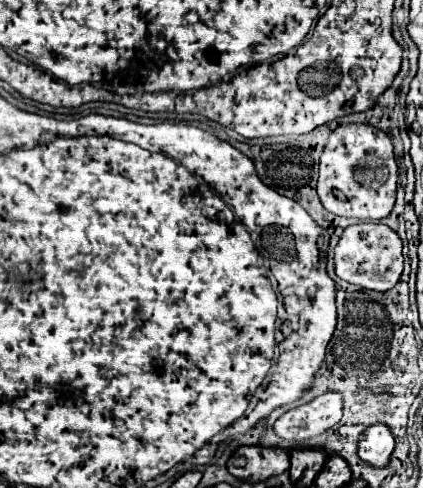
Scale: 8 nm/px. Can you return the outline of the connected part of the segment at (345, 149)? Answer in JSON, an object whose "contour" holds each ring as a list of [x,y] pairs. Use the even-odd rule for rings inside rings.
{"contour":[[[340,125],[330,133],[330,139],[320,157],[320,177],[318,177],[318,195],[324,205],[334,215],[354,217],[360,221],[380,221],[390,215],[396,201],[396,181],[398,165],[394,159],[394,147],[386,133],[370,125]],[[360,165],[376,171],[376,177],[370,183],[356,179]]]}

